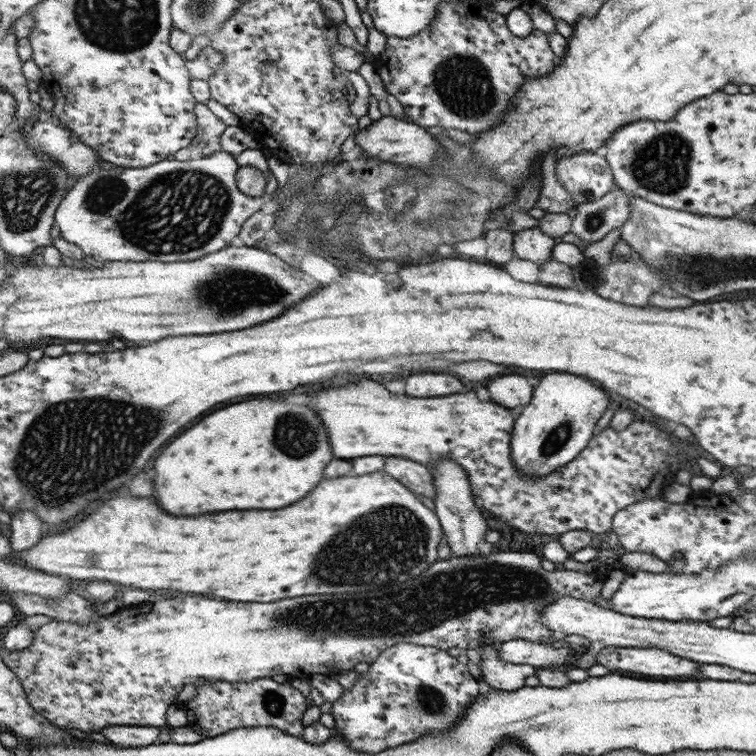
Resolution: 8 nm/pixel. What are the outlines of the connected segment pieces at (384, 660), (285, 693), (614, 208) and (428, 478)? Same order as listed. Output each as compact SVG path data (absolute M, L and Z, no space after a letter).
M401 642L384 650L367 672L360 673L353 688L344 689L342 696L332 702L330 713L336 721L333 730L338 732L352 750L378 754L406 742L414 742L428 732L442 732L462 720L466 708L478 696L479 682L470 675L468 667L451 656L447 650Z
M272 677L257 678L253 682L202 682L197 688L197 696L186 704L188 727L205 737L220 736L228 730L274 726L298 738L303 738L305 726L302 724L308 703L300 690L286 684L278 684Z
M612 190L595 202L577 204L578 214L571 219L571 230L586 243L602 240L614 228L630 218L631 200L627 191Z
M384 456L384 471L416 493L416 496L428 496L434 500L434 476L426 465L406 457Z

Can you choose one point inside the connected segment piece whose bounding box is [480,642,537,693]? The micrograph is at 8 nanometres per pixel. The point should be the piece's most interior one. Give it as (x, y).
(506, 677)

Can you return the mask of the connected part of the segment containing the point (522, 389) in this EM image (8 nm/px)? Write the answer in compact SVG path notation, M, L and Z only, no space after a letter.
M500 376L488 384L490 396L496 404L519 412L533 397L533 387L524 376Z

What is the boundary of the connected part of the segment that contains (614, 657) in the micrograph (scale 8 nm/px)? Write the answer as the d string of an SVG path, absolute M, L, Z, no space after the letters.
M656 647L602 648L596 662L621 674L627 671L670 678L696 678L700 670L700 663Z

